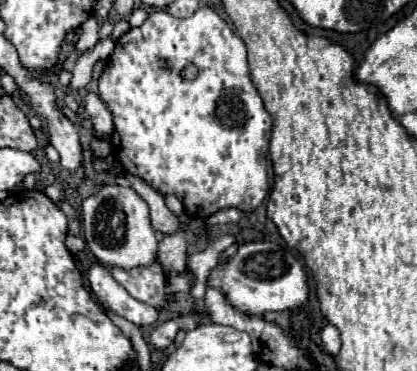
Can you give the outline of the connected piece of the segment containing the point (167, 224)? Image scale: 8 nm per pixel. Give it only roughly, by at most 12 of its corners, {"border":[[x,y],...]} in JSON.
{"border":[[128,175],[130,187],[148,203],[156,231],[174,233],[180,219],[164,197],[140,177]]}

